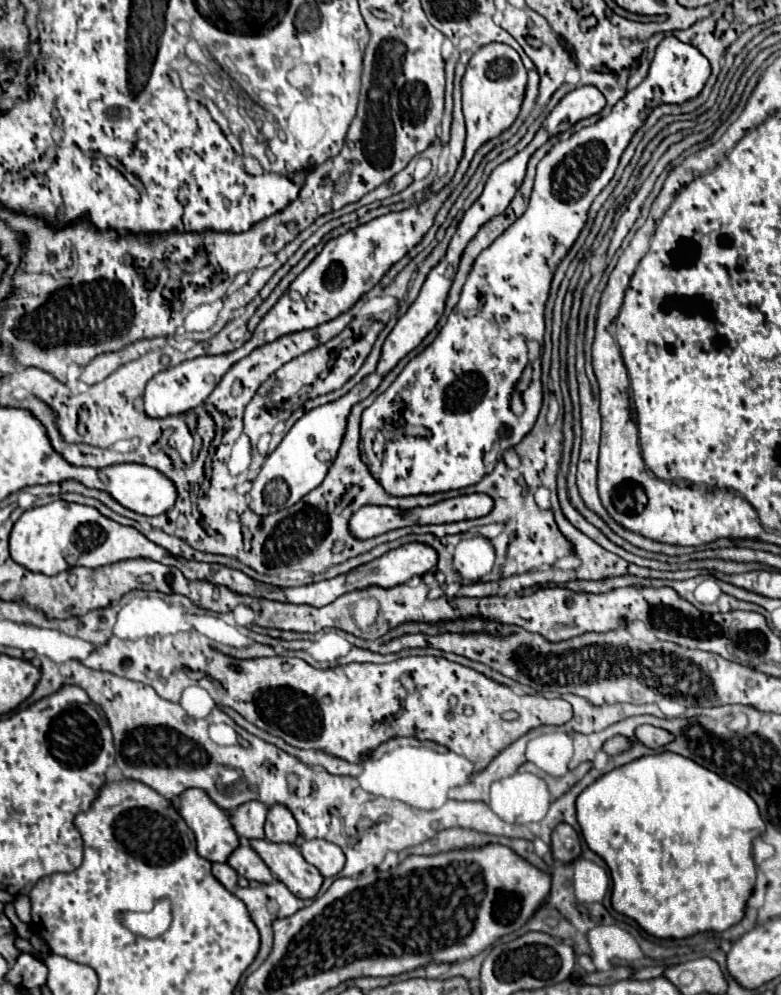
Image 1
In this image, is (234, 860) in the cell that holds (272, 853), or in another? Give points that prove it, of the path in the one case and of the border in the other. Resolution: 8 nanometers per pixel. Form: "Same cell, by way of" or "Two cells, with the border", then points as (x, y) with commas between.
Two cells, with the border (249, 842), (250, 846), (252, 846), (252, 848), (258, 853), (258, 856), (260, 856), (260, 858), (264, 860), (266, 866), (270, 868), (275, 879)

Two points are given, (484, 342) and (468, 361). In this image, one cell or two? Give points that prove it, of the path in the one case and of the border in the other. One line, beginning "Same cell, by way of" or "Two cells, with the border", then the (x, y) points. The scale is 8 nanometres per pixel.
Same cell, by way of (477, 350)

